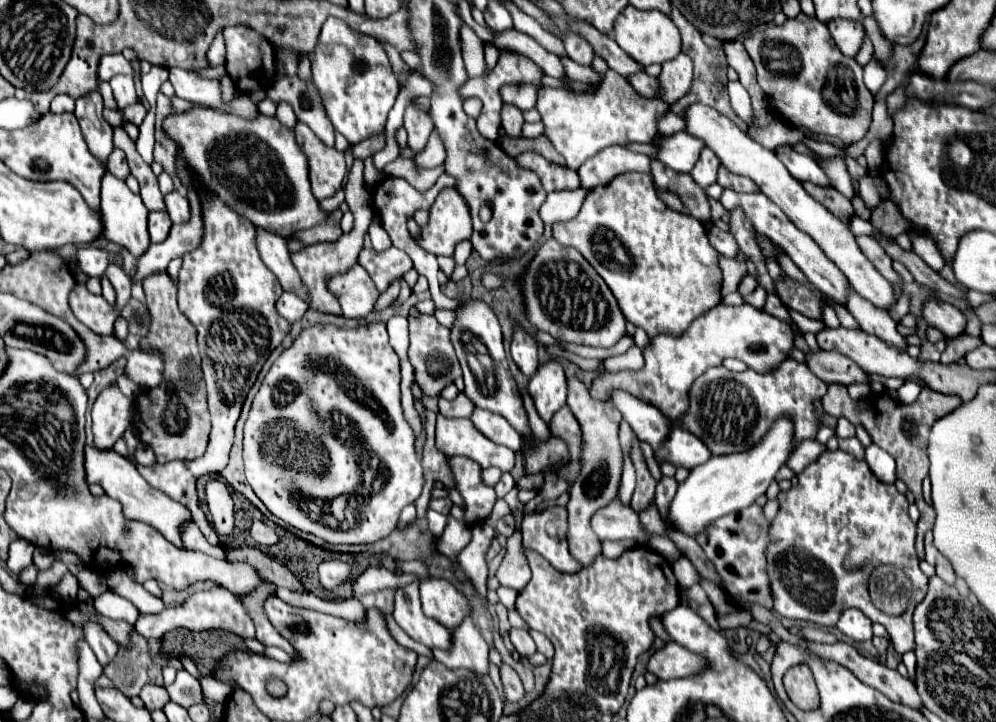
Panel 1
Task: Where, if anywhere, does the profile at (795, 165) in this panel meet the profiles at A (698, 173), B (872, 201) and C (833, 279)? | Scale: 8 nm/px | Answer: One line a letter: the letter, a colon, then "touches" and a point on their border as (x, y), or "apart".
A: apart
B: apart
C: apart

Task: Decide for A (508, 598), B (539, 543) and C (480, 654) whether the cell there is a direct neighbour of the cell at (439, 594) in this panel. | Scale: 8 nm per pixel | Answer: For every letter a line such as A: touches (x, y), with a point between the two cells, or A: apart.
A: apart
B: apart
C: touches (460, 623)

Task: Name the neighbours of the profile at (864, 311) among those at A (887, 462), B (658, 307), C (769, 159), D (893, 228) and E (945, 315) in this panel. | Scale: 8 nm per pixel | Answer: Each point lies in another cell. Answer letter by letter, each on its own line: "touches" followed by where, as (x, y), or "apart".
A: apart
B: apart
C: touches (868, 300)
D: apart
E: apart

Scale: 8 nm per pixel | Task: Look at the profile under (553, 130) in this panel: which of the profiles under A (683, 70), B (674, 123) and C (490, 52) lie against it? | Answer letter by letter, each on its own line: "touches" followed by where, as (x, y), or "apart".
A: touches (663, 101)
B: touches (656, 121)
C: apart

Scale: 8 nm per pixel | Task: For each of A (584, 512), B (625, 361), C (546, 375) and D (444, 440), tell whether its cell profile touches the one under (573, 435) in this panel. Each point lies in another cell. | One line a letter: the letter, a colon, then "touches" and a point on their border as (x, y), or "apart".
A: touches (580, 428)
B: apart
C: touches (556, 413)
D: apart

